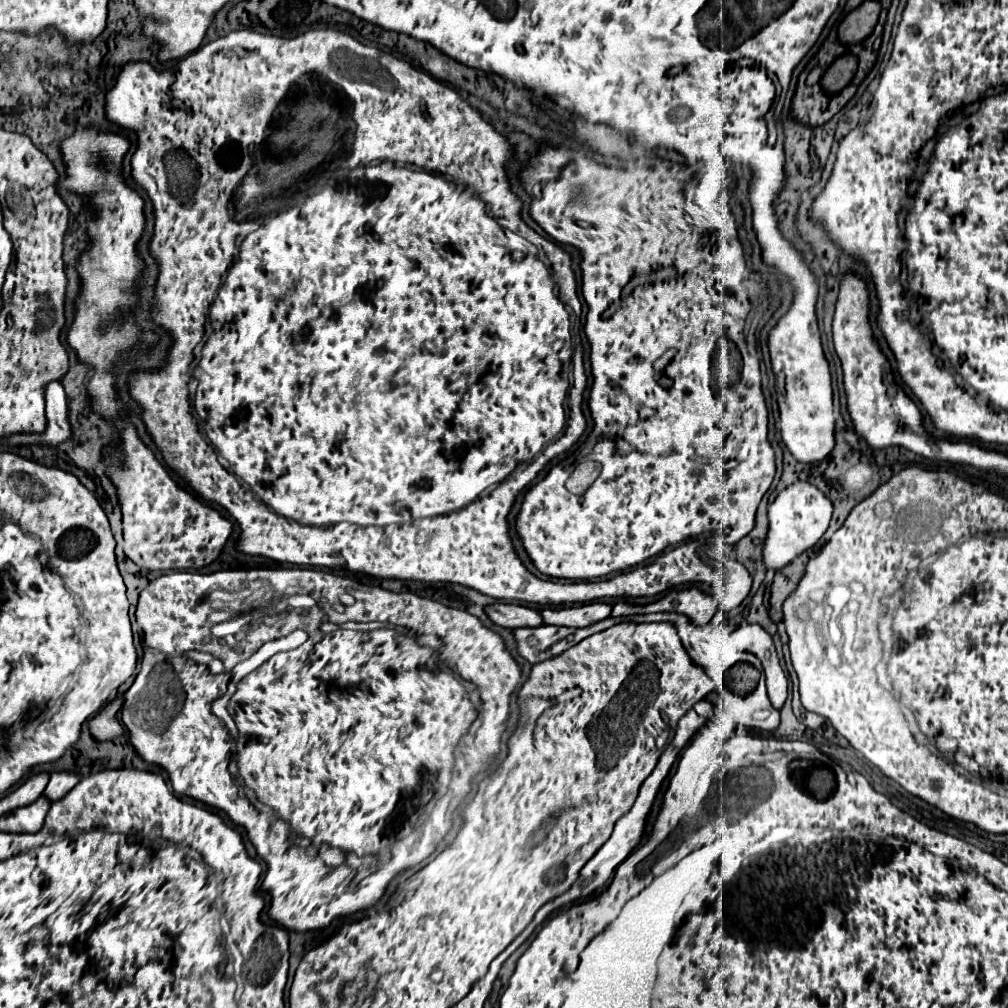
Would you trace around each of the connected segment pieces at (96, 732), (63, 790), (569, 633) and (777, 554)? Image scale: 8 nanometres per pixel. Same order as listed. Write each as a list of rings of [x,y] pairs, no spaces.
[[[110,701],[96,717],[90,719],[90,731],[98,741],[108,741],[114,737],[124,735],[124,727],[118,721],[118,709],[120,709],[122,701]]]
[[[64,771],[62,773],[54,773],[50,777],[50,783],[44,789],[44,795],[54,803],[54,801],[62,799],[78,781],[80,781],[80,777],[76,773],[64,773]]]
[[[542,625],[542,627],[524,627],[512,631],[518,643],[518,653],[528,659],[530,663],[540,663],[552,657],[558,657],[572,645],[580,643],[584,637],[590,637],[590,627],[574,629],[574,627],[556,627],[556,625]]]
[[[798,480],[776,495],[774,503],[768,507],[770,529],[764,541],[764,561],[768,571],[782,569],[794,557],[802,555],[806,549],[814,547],[828,529],[832,517],[830,499],[812,484]]]

